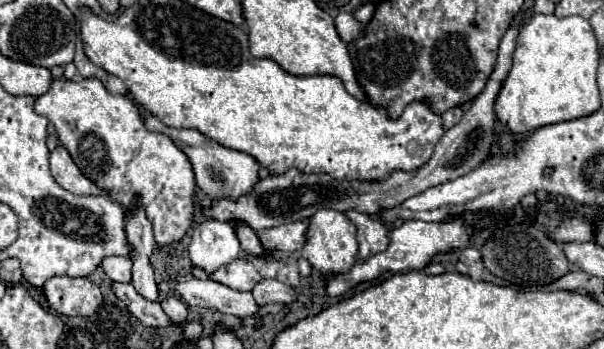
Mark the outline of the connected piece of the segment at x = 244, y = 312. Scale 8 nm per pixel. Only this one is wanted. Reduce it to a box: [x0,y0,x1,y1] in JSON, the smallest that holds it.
[160,281,258,317]

